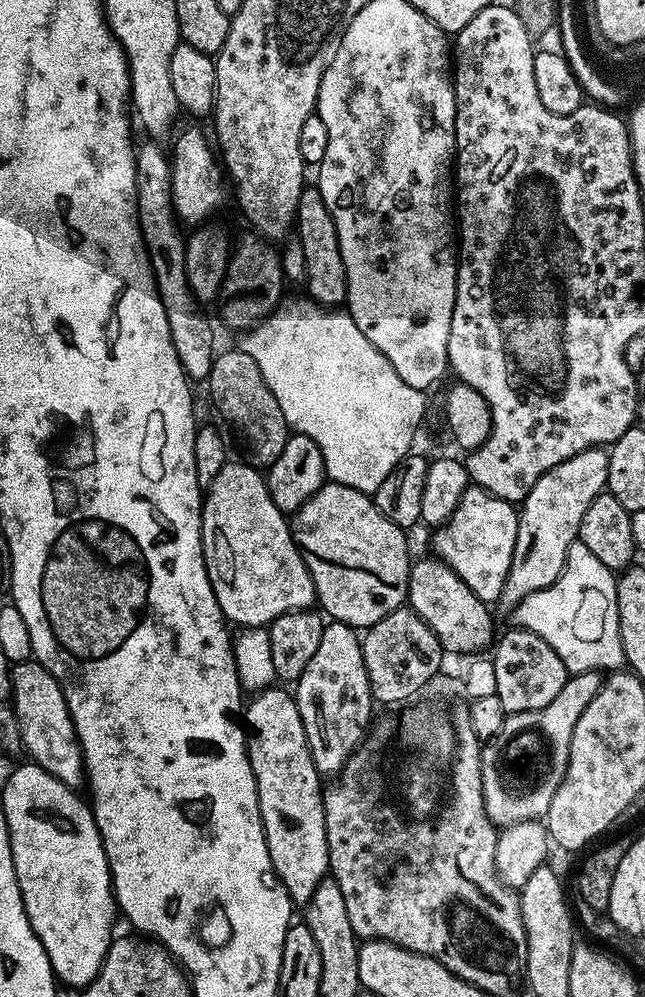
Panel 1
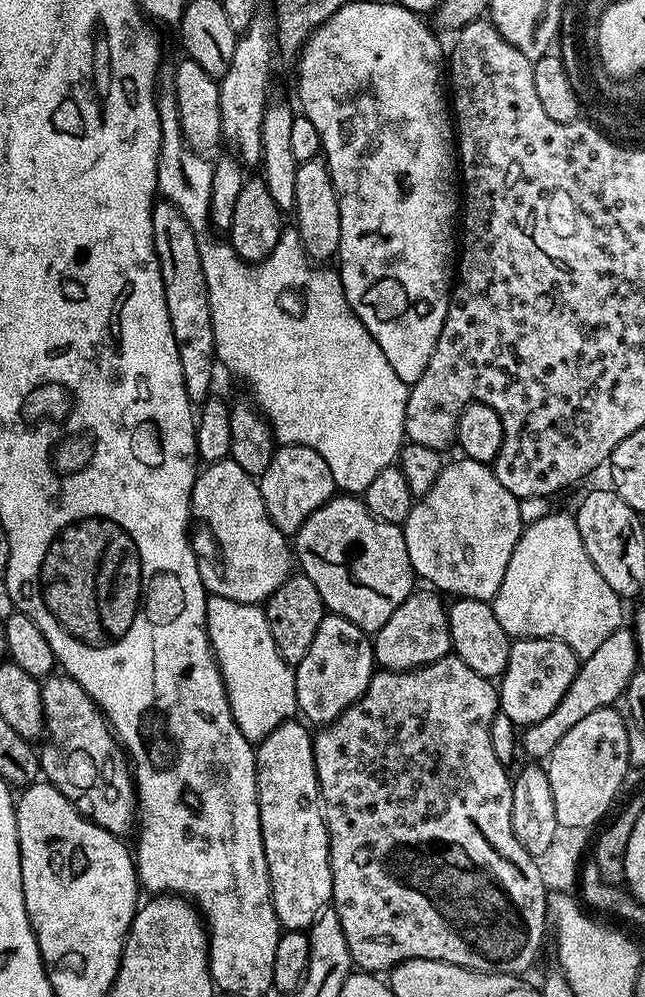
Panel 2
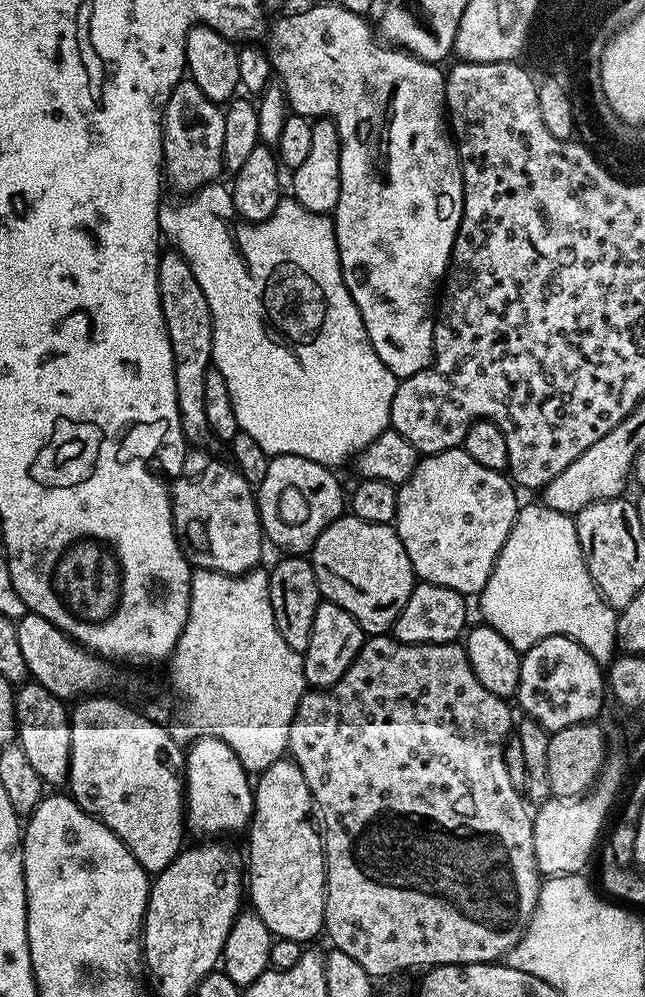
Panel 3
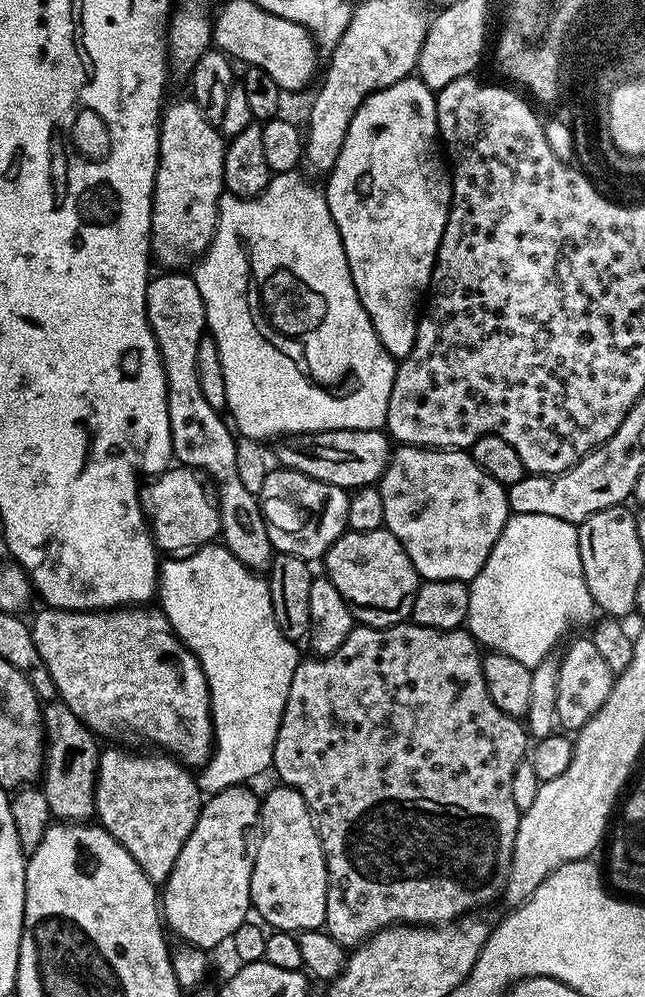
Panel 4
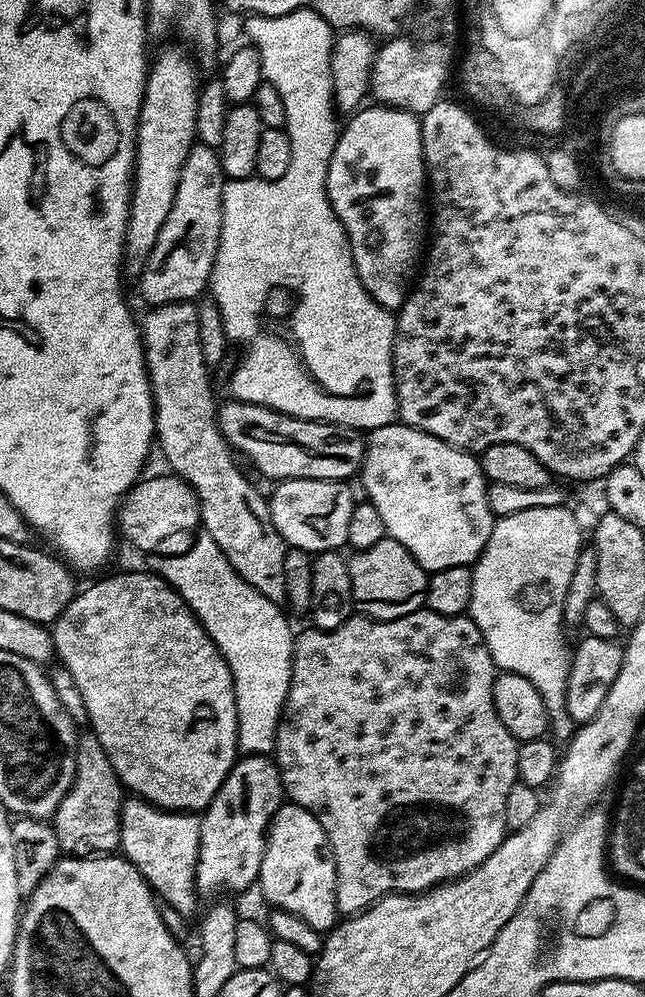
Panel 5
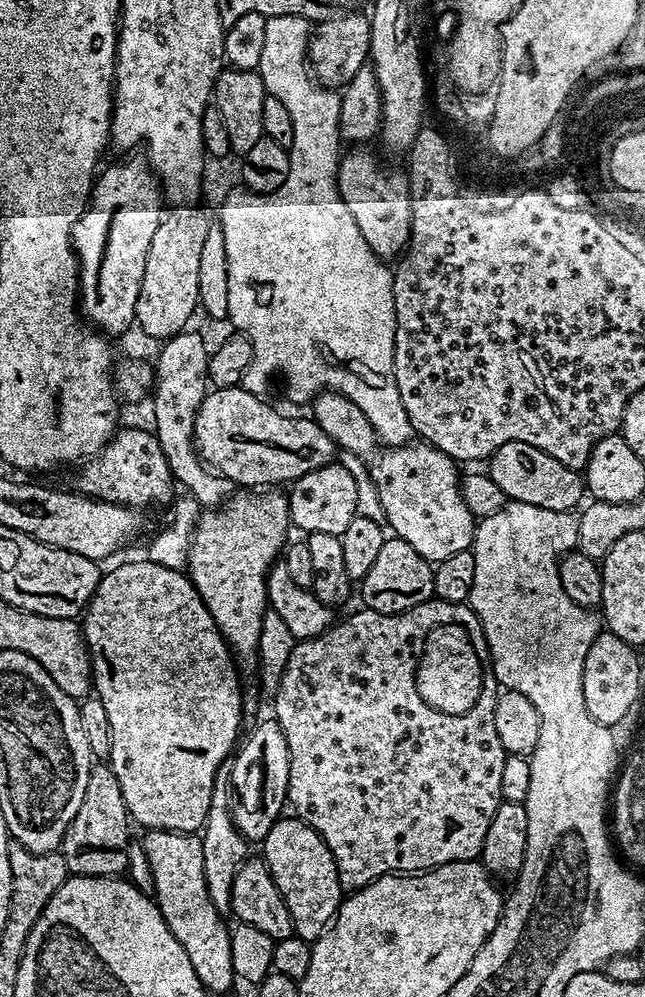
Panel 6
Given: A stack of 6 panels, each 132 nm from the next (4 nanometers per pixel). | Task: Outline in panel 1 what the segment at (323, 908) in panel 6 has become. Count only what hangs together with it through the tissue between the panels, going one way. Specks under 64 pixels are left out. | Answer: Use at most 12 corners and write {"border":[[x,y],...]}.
{"border":[[295,695],[243,709],[270,862],[293,905],[329,875]]}

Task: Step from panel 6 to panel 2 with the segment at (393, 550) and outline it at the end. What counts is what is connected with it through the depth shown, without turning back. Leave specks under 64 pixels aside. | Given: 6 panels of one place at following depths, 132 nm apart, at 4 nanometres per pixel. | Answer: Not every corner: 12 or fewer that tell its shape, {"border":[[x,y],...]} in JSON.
{"border":[[336,494],[294,534],[325,609],[375,634],[414,591],[399,524]]}

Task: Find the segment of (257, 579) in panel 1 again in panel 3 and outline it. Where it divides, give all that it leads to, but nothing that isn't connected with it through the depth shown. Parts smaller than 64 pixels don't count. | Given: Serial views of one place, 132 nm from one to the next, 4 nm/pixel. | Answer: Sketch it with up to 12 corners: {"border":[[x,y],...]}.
{"border":[[231,463],[171,481],[196,568],[243,576],[266,549],[253,485]]}

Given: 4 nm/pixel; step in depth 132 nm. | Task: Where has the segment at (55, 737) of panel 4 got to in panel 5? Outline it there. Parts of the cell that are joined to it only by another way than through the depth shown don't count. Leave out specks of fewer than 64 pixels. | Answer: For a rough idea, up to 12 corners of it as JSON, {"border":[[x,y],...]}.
{"border":[[76,741],[50,820],[61,853],[115,853],[125,796],[102,742]]}

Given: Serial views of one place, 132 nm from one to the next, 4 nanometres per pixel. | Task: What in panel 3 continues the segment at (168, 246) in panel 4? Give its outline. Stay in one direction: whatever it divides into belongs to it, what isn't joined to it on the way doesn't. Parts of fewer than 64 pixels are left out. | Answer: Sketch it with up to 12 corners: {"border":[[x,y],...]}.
{"border":[[191,78],[162,113],[166,180],[191,194],[224,168],[225,109]]}

